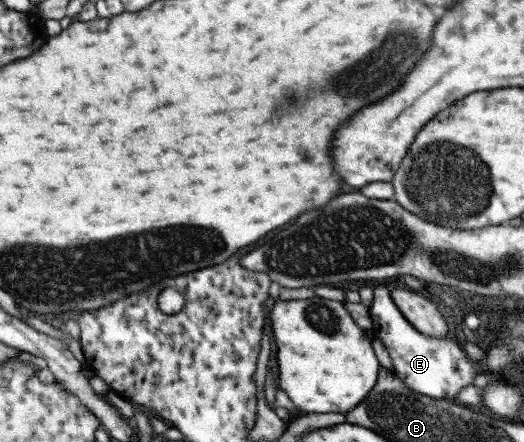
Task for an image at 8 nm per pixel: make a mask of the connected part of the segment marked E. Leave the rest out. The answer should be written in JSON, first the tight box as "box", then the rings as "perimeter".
{"box":[369,286,483,400],"perimeter":[[[385,286],[373,289],[369,312],[373,321],[371,334],[389,351],[393,373],[415,392],[437,400],[455,400],[462,388],[468,387],[476,375],[483,372],[464,350],[448,337],[426,337],[420,333],[392,301],[391,291]]]}

